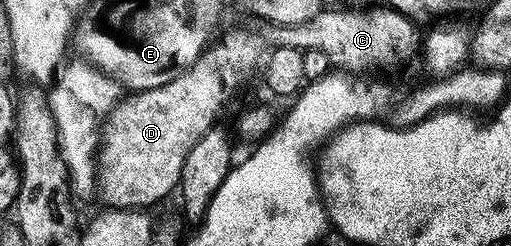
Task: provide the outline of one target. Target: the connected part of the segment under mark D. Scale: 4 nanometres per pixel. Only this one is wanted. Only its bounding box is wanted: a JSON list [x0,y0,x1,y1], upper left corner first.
[97,30,263,210]

